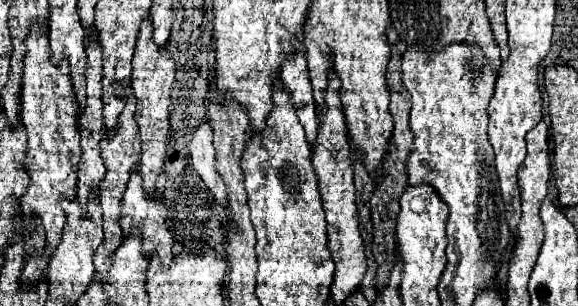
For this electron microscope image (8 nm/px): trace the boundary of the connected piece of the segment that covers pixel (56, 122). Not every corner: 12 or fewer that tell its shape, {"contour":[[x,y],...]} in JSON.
{"contour":[[48,23],[26,39],[22,197],[46,229],[42,257],[26,257],[32,285],[58,245],[76,197],[80,135],[66,63],[50,61]]}

